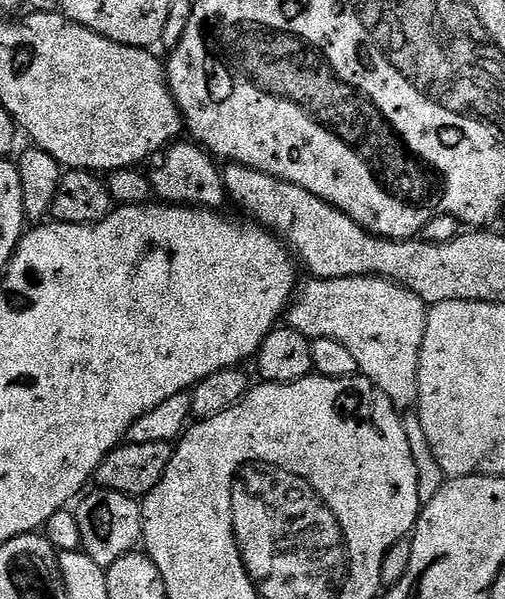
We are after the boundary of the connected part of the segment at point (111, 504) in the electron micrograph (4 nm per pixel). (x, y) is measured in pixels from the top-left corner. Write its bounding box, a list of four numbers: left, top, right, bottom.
[75,489,142,568]

